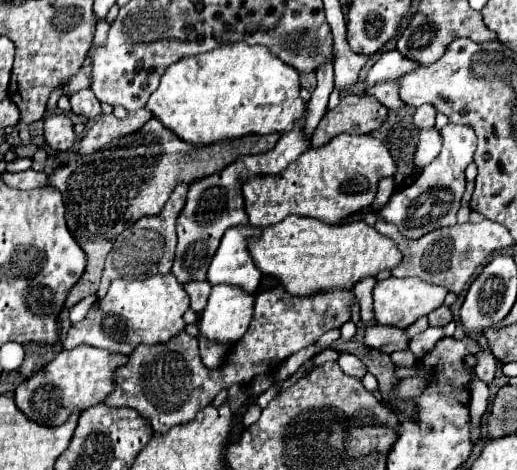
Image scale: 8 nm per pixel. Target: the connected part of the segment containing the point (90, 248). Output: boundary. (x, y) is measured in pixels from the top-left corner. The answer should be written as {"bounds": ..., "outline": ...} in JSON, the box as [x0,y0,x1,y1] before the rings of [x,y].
{"bounds":[48,117,280,307],"outline":[[[152,117],[136,133],[130,133],[130,135],[126,135],[122,139],[116,139],[116,141],[110,141],[108,145],[104,145],[102,149],[98,149],[92,155],[86,155],[86,157],[74,155],[64,165],[60,165],[56,171],[52,171],[48,175],[48,185],[52,185],[54,189],[58,189],[62,193],[64,203],[66,203],[68,229],[76,237],[80,247],[86,251],[86,257],[88,257],[86,271],[84,271],[82,279],[68,293],[66,307],[72,307],[80,299],[84,299],[88,295],[94,295],[98,291],[98,283],[100,283],[102,269],[104,269],[104,259],[106,259],[106,255],[108,255],[108,251],[110,251],[110,247],[116,239],[116,223],[134,223],[140,217],[158,215],[162,211],[164,203],[170,199],[170,193],[174,191],[176,185],[180,185],[180,183],[192,185],[194,181],[200,181],[202,177],[218,173],[220,169],[228,167],[232,161],[236,161],[242,155],[264,153],[264,151],[268,151],[276,145],[278,137],[280,137],[278,133],[264,135],[264,137],[262,135],[246,135],[246,137],[240,137],[240,139],[230,139],[230,141],[208,145],[208,147],[192,147],[190,143],[182,141],[176,133],[166,129],[158,119]]]}

